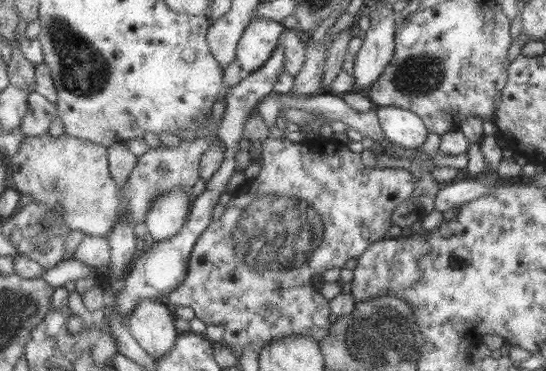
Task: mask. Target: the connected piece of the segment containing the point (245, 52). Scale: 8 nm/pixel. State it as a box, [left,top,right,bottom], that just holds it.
[237,18,286,73]

